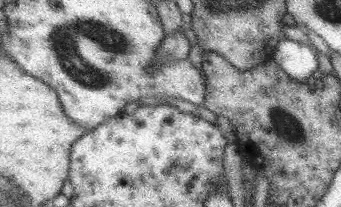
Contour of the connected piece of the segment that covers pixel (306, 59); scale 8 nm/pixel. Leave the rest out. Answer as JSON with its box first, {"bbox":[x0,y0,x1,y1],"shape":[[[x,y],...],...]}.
{"bbox":[272,39,317,82],"shape":[[[279,39],[272,53],[273,61],[295,82],[305,82],[317,70],[317,55],[309,45],[289,40]]]}

